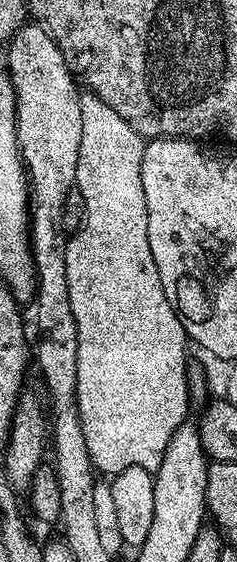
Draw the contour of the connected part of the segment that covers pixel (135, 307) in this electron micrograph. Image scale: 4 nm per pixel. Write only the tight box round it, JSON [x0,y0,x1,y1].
[65,90,189,477]

